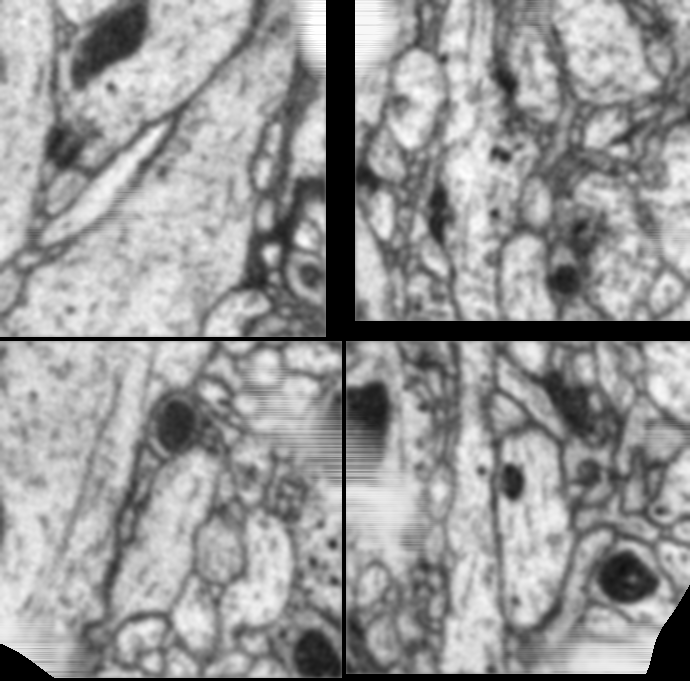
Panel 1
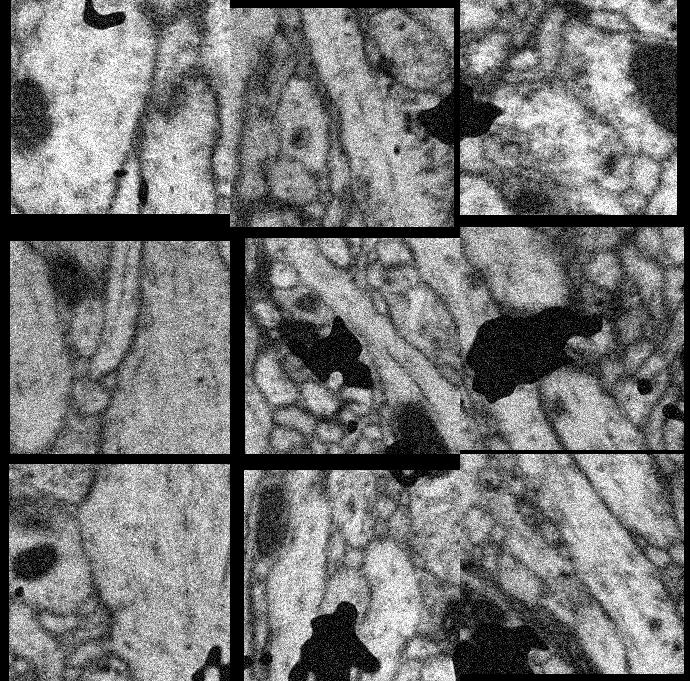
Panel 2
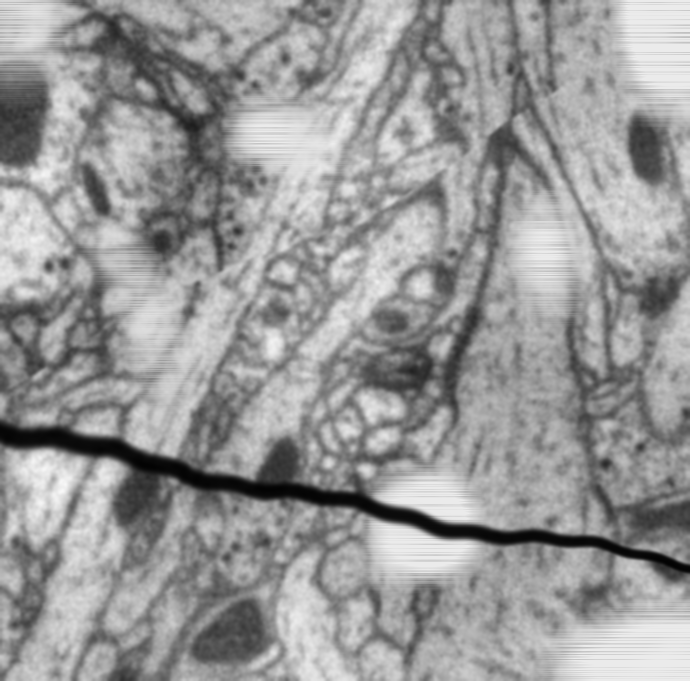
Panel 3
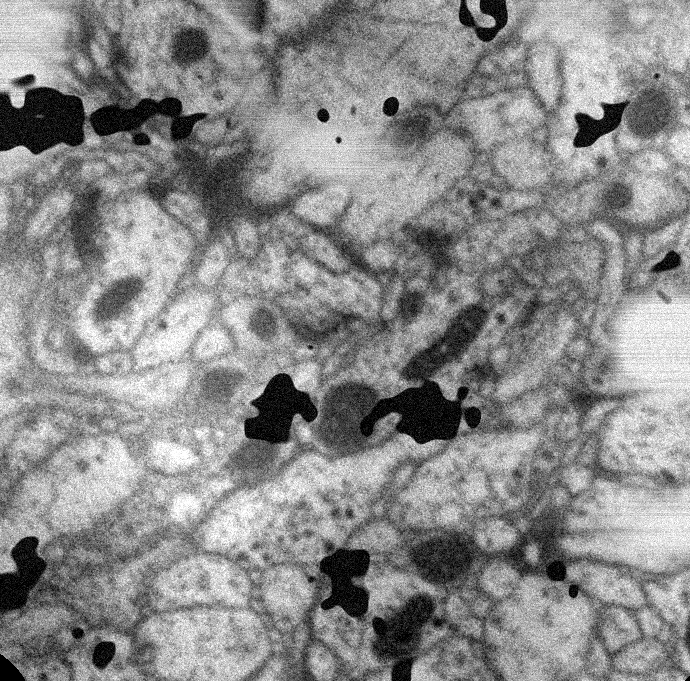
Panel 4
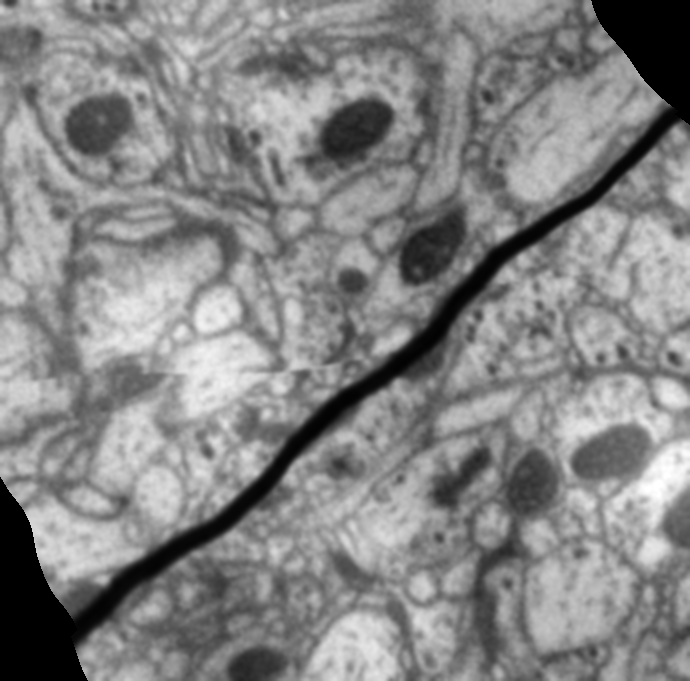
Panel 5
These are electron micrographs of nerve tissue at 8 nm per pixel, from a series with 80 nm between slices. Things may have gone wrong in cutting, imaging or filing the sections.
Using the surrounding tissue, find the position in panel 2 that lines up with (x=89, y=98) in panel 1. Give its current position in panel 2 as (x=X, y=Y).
(x=51, y=207)

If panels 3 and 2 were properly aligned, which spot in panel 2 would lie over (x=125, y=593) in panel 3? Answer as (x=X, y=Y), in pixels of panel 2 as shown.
(x=571, y=579)

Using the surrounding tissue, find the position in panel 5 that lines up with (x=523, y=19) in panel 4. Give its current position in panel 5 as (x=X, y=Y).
(x=16, y=452)

